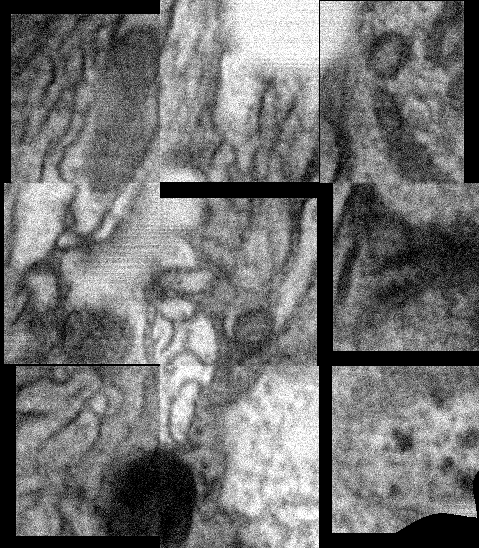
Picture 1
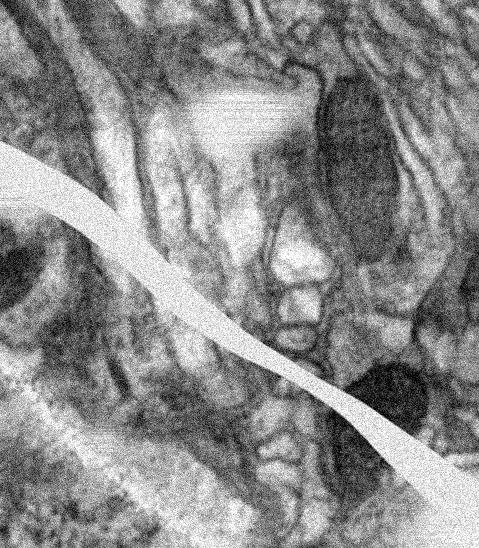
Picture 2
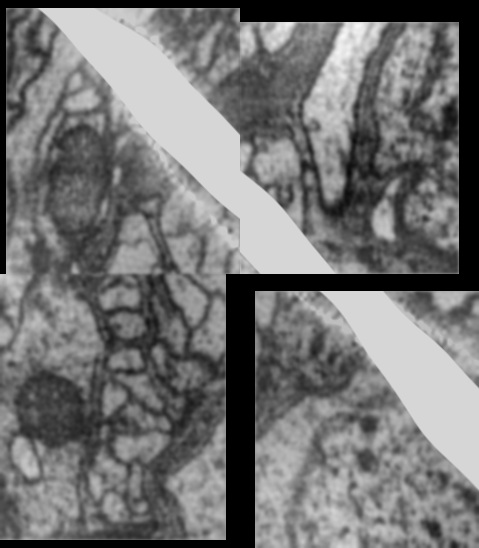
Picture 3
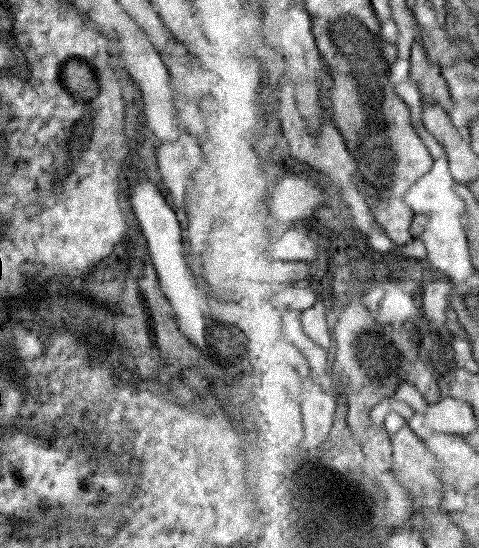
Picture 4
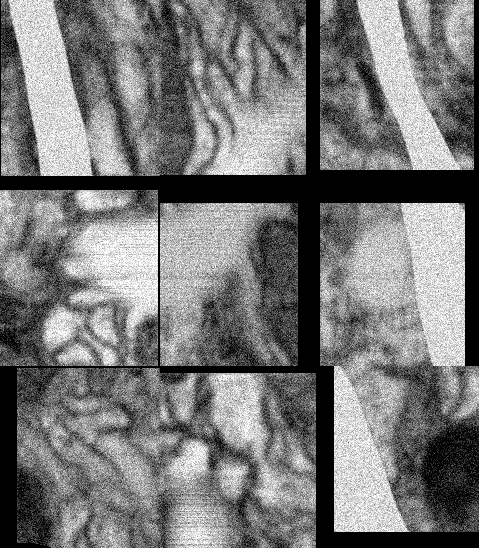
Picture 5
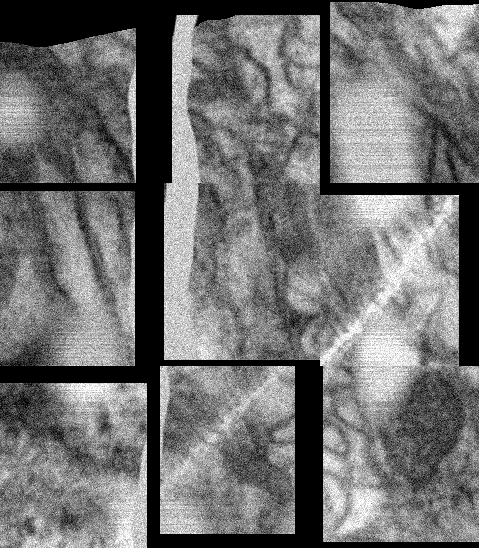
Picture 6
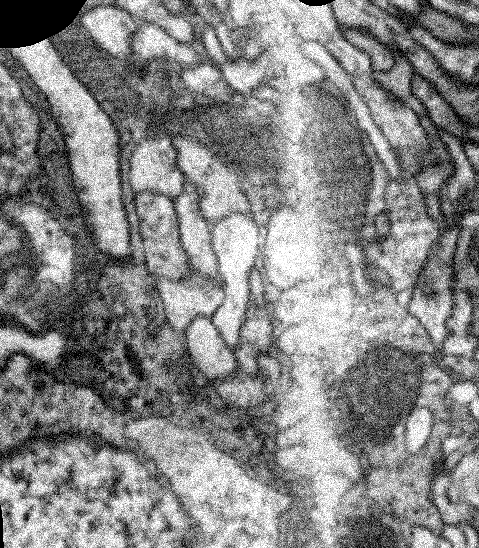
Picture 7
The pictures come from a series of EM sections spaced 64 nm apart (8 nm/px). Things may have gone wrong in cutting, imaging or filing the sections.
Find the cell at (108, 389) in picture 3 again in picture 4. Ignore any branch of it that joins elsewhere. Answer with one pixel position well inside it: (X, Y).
(313, 321)

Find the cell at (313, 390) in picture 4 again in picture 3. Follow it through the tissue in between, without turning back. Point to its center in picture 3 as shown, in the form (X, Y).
(114, 509)

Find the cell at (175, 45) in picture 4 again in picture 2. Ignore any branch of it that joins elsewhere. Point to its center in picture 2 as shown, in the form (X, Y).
(202, 201)

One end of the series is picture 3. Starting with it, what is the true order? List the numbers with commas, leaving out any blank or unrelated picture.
3, 7, 2, 6, 5, 1, 4

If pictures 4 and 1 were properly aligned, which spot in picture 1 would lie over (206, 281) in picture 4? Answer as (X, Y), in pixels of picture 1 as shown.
(272, 269)

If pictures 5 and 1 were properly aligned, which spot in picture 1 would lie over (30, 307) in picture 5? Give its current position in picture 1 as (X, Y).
(228, 319)

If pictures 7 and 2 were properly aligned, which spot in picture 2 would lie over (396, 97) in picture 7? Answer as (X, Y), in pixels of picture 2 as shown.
(425, 104)

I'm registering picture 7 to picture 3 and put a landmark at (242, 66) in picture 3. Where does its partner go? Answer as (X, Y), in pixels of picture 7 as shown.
(170, 79)

